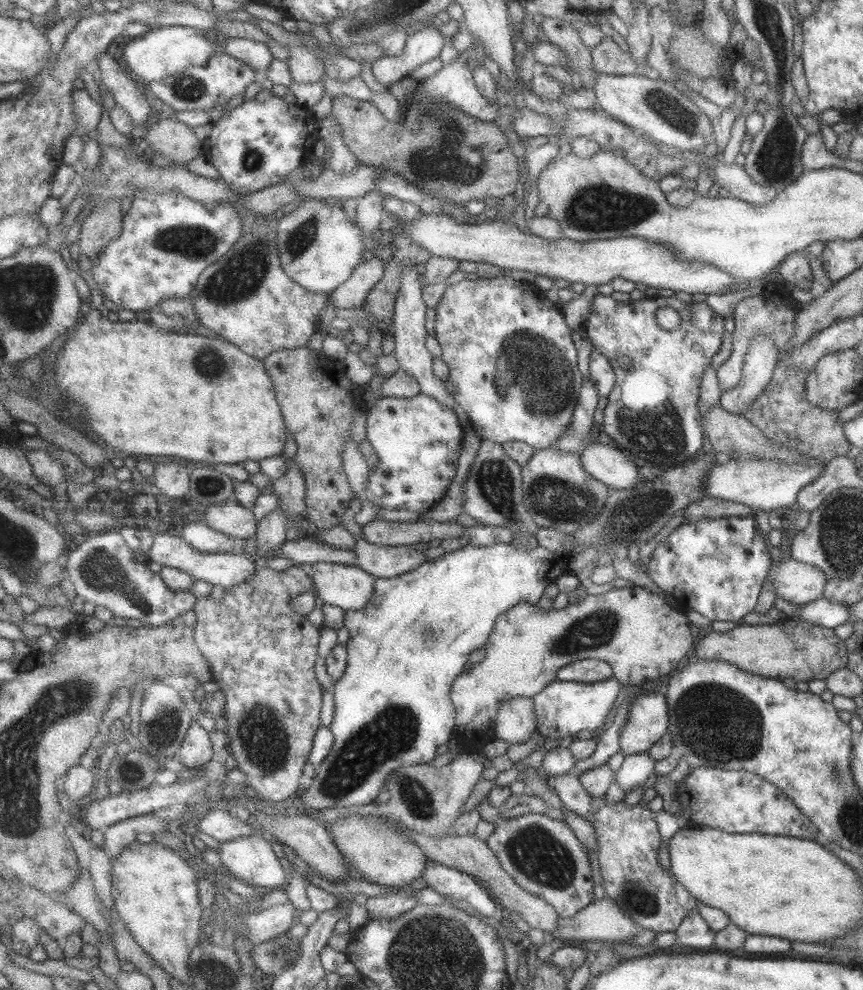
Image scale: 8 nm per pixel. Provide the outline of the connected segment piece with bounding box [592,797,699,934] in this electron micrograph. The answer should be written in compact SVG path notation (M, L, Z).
M593 798L595 804L595 825L592 826L597 844L597 860L601 871L602 897L613 900L625 916L629 916L634 924L641 927L641 930L648 929L657 932L674 932L681 920L687 913L696 910L699 902L691 896L671 875L669 869L663 870L657 860L657 850L663 844L661 836L657 833L655 815L649 808L640 804L626 805L623 801L607 803L605 798Z

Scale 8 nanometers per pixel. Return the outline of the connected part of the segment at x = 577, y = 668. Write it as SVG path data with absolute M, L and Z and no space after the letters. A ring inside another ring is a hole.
M586 659L565 666L558 679L569 682L595 683L612 676L612 666L603 660Z

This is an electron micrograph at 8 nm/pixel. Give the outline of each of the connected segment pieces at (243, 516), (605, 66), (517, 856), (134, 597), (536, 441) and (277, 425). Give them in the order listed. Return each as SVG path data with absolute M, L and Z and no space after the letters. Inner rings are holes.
M234 500L207 508L200 521L219 532L231 534L238 541L255 536L258 530L257 517L253 509L245 508Z
M604 36L597 46L590 49L590 55L596 72L610 76L642 73L629 51L621 50L611 37Z
M530 812L517 818L501 818L486 839L503 868L531 894L551 903L560 917L569 918L587 907L593 896L587 846L577 833L561 820Z
M118 529L89 534L85 541L70 552L66 572L80 598L96 606L104 606L110 609L113 615L130 622L133 621L135 624L153 627L166 625L183 615L184 612L193 611L198 600L198 596L190 591L175 592L175 590L171 590L159 573L155 573L149 568L147 562L137 562L135 552L121 534L121 530Z
M507 272L494 278L465 278L447 286L435 320L435 338L442 349L441 358L449 367L445 384L456 397L463 417L471 419L483 440L501 445L523 441L539 450L557 445L557 440L569 432L584 378L577 364L579 352L573 342L573 328L561 307L552 304L537 284L515 280Z
M88 308L86 315L77 327L68 335L69 339L59 350L55 361L55 380L57 387L65 398L71 398L85 406L83 421L88 426L88 431L102 444L116 448L125 453L125 456L181 456L187 460L195 460L201 464L210 464L220 467L244 463L246 460L262 460L271 456L280 456L285 448L290 430L286 424L280 401L277 400L277 390L270 376L266 364L261 359L251 356L241 350L236 344L227 341L221 336L201 336L189 333L175 333L163 331L156 325L147 321L116 321L103 316L99 309Z

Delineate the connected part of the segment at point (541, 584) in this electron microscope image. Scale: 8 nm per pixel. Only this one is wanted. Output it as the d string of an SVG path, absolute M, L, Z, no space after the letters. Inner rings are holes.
M519 541L511 543L497 543L493 546L474 547L464 546L459 550L444 553L433 561L425 561L419 568L395 576L395 578L379 578L376 580L376 591L371 602L361 610L347 610L345 614L345 628L349 630L349 640L347 642L349 650L348 668L341 681L335 683L335 716L329 726L334 736L334 744L329 754L317 766L311 786L303 792L303 804L307 804L315 810L321 808L335 808L373 804L375 798L379 796L381 788L393 771L397 771L403 765L427 764L433 762L439 756L439 748L445 746L456 729L456 707L452 701L452 687L455 680L458 680L469 668L471 654L473 650L486 646L489 643L489 636L492 635L497 619L507 612L512 606L519 603L531 602L537 604L545 595L547 586L555 584L561 576L569 572L569 564L576 554L581 554L585 550L585 544L577 543L573 549L563 549L563 551L553 552L540 544L527 545Z

